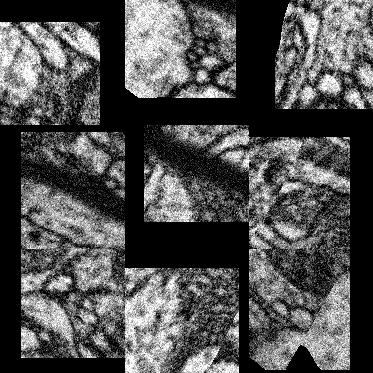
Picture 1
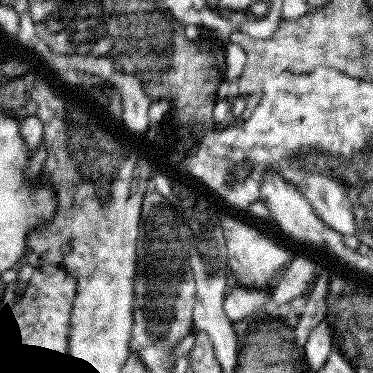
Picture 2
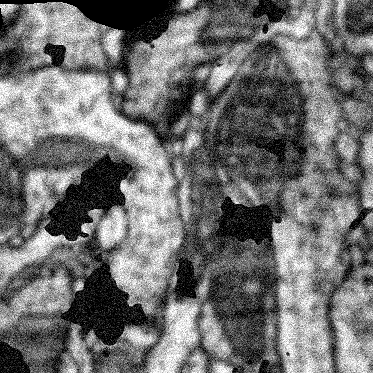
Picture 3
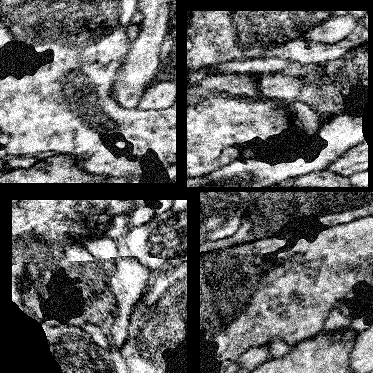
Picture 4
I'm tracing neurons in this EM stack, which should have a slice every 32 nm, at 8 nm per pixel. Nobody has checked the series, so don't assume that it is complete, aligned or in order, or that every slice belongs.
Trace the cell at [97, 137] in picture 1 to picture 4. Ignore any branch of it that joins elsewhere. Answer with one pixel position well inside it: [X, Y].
[306, 123]

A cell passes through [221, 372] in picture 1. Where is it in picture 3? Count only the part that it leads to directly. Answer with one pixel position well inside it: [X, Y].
[110, 234]

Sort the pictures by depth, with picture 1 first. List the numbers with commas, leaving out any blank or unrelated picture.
1, 2, 3, 4

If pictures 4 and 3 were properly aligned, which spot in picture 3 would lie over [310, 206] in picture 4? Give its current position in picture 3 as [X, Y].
[246, 293]

